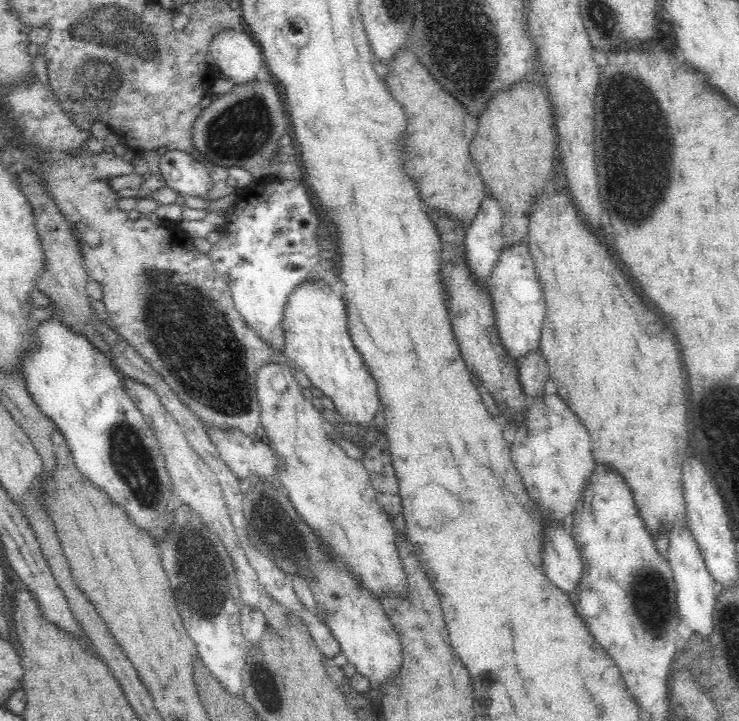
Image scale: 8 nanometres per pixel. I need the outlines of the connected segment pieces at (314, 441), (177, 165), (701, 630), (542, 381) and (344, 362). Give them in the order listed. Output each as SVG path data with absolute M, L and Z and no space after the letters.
M266 363L256 372L256 389L260 402L260 424L269 447L281 458L275 478L286 489L286 495L302 520L320 537L320 543L336 555L366 589L382 600L388 593L407 593L406 573L395 543L395 532L391 517L385 513L375 498L370 475L362 460L350 459L332 434L328 422L323 419L311 400L302 395L300 384L291 370L281 363Z
M167 150L160 156L159 163L166 185L174 191L200 198L212 193L213 182L208 170L190 153Z
M682 523L674 525L668 535L668 562L676 583L676 602L678 603L678 618L684 619L694 636L710 636L712 634L713 608L717 601L719 584L714 581L700 553L700 547L692 535L689 526Z
M539 351L528 353L519 362L519 382L528 399L544 394L551 386L548 363Z
M322 277L306 280L287 298L282 319L283 351L288 359L310 379L314 388L332 399L338 416L370 434L371 422L381 407L377 385L362 355L354 348L348 330L346 301L332 291Z

